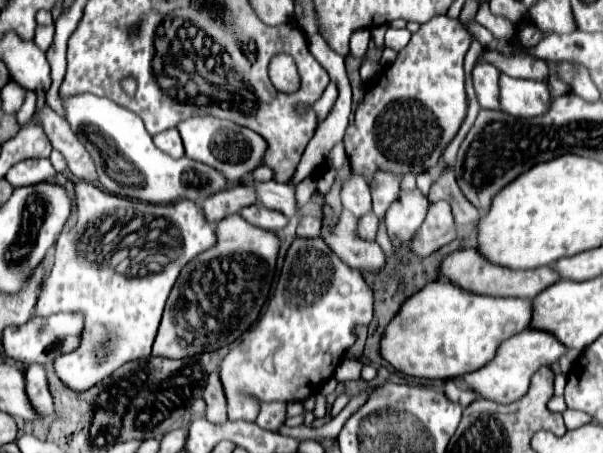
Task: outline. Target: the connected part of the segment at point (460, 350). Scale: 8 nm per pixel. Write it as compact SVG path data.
M435 280L401 304L381 336L379 354L397 372L415 378L451 380L485 366L497 346L523 332L529 320L531 300L477 296L447 280Z

